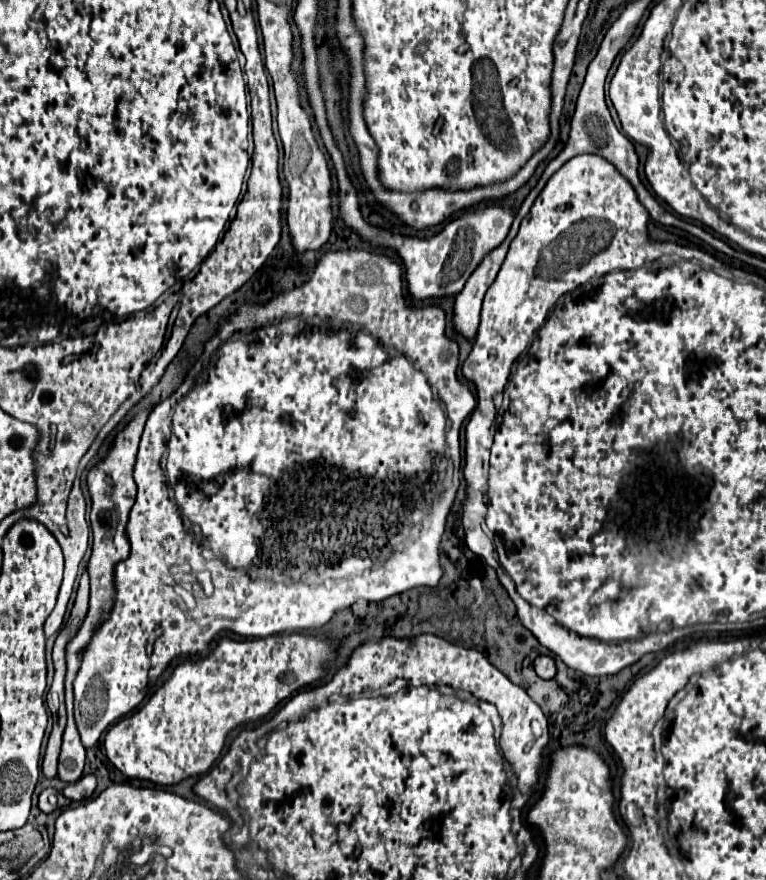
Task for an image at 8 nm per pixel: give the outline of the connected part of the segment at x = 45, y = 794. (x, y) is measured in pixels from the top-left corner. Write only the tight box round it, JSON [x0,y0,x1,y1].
[39,788,59,814]

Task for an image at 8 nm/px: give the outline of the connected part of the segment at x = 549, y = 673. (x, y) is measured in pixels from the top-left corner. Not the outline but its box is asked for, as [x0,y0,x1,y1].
[533,656,555,680]

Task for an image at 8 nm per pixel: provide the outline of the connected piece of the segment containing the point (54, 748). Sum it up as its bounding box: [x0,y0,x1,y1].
[41,724,61,778]

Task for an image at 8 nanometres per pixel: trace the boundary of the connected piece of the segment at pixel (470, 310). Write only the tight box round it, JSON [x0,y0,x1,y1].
[453,236,513,342]

